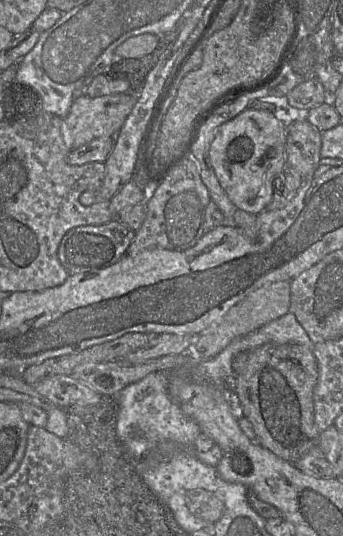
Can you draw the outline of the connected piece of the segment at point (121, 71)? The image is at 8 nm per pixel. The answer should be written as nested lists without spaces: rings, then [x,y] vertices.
[[[160,43],[155,51],[144,57],[122,59],[121,61],[113,63],[109,73],[105,75],[111,76],[112,78],[128,80],[130,83],[130,90],[127,93],[137,95],[138,98],[144,86],[145,79],[149,71],[156,64],[159,56]]]

